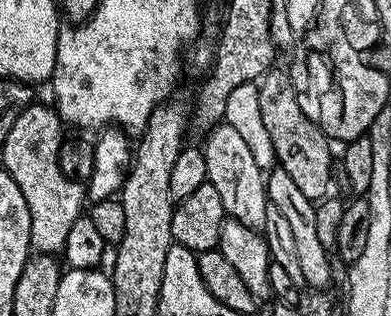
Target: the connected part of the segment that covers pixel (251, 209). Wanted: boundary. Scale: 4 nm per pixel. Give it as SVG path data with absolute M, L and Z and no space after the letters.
M220 124L207 135L203 151L206 156L208 181L220 193L222 206L225 207L228 217L245 227L264 229L269 213L266 177L241 135L235 128Z

